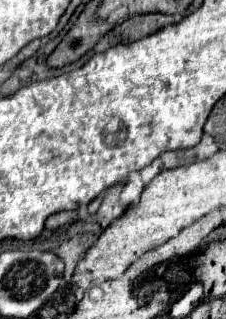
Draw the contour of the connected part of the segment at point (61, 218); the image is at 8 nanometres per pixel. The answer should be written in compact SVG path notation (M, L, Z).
M59 212L59 214L53 214L53 216L47 218L45 228L57 230L57 228L61 228L65 222L69 222L69 220L71 220L71 212Z

